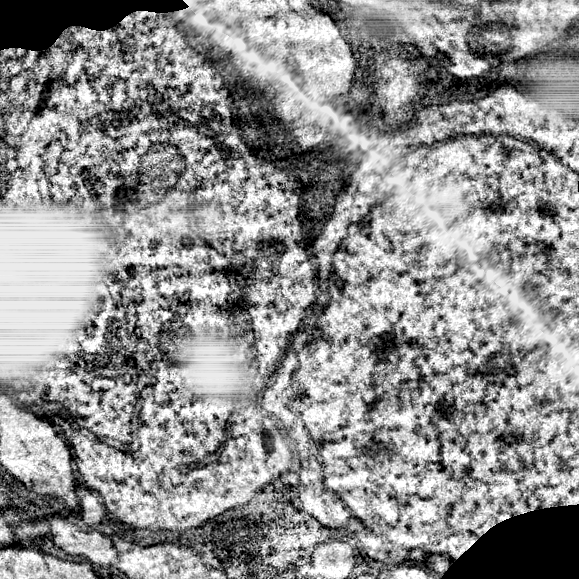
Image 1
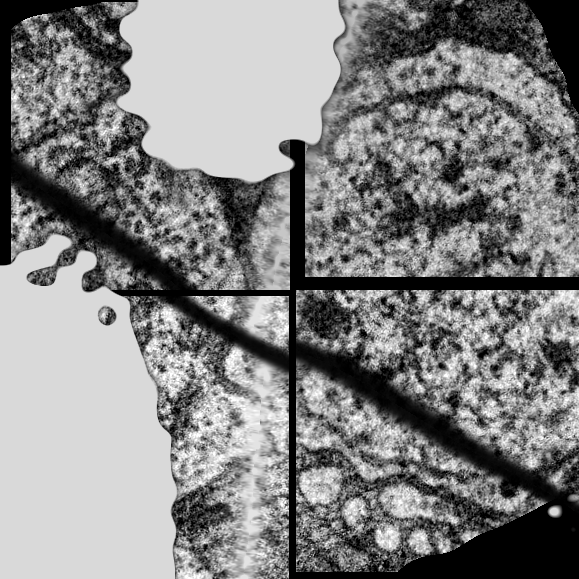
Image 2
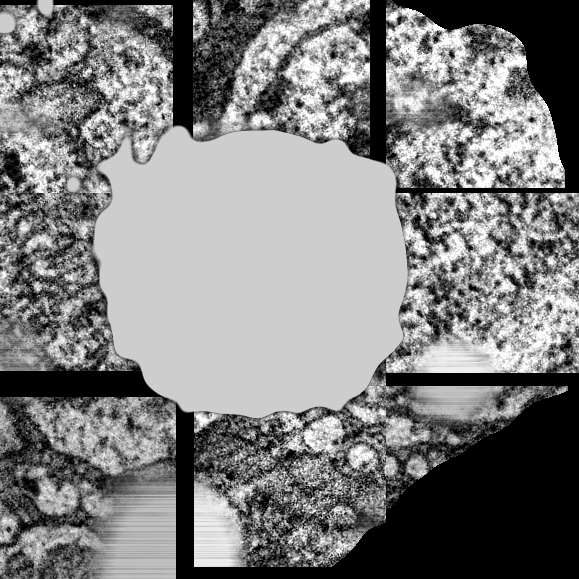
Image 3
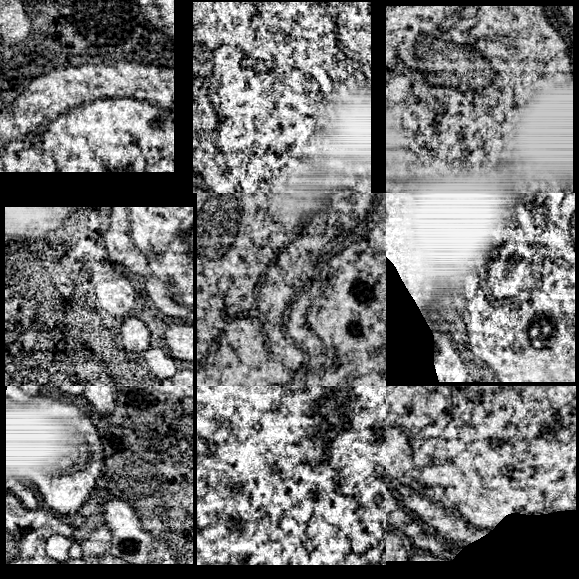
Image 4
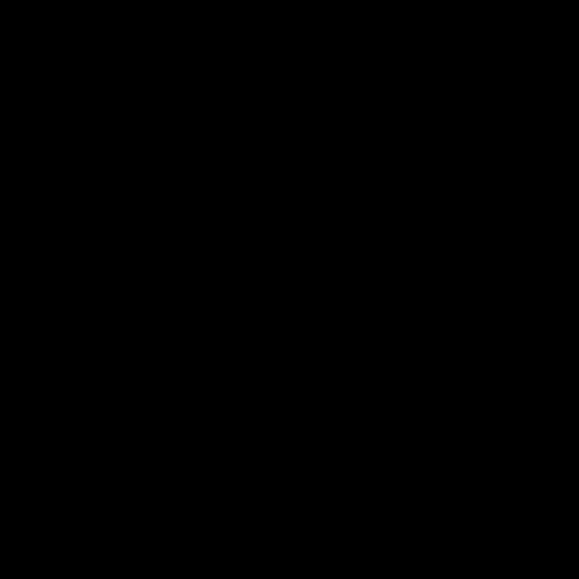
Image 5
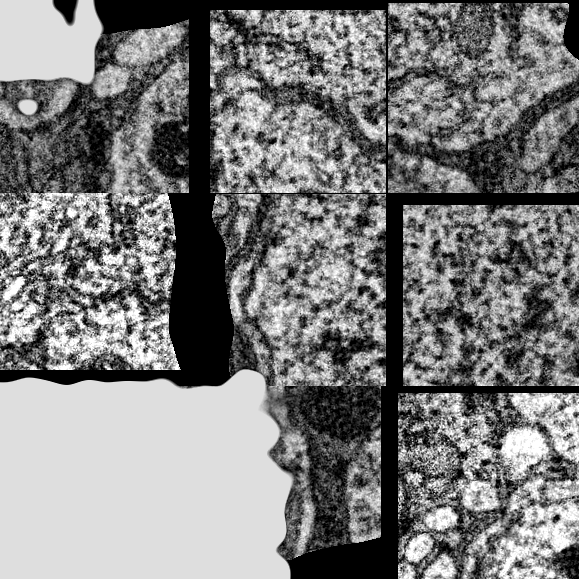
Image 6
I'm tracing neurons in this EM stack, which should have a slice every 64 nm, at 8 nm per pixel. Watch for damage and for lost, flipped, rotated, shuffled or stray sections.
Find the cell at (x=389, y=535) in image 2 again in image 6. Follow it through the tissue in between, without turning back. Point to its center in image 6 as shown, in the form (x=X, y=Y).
(x=418, y=548)

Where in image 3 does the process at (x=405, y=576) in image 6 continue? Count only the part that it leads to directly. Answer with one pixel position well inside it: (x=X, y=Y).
(x=415, y=466)

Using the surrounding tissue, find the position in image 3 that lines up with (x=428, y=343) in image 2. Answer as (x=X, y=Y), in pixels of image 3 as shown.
(x=439, y=226)

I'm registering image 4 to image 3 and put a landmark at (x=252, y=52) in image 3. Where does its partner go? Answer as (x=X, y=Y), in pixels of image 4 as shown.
(x=42, y=88)

